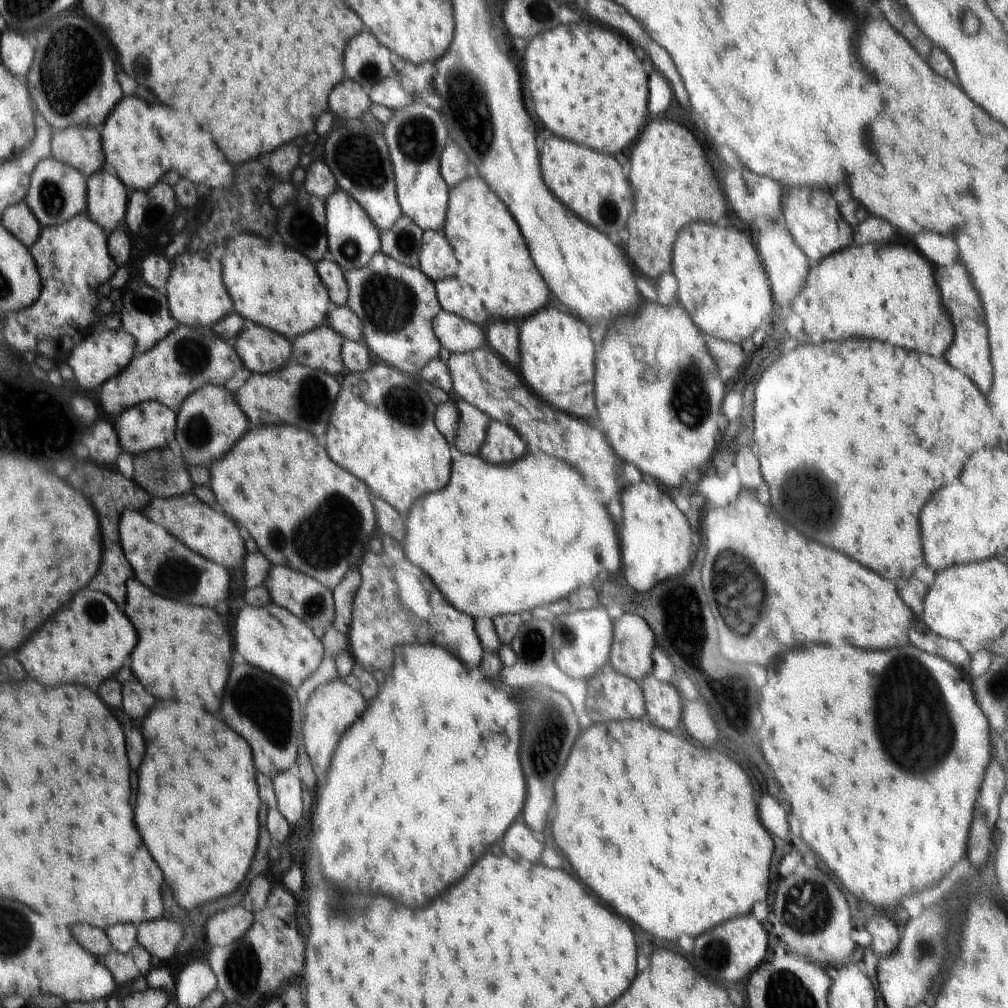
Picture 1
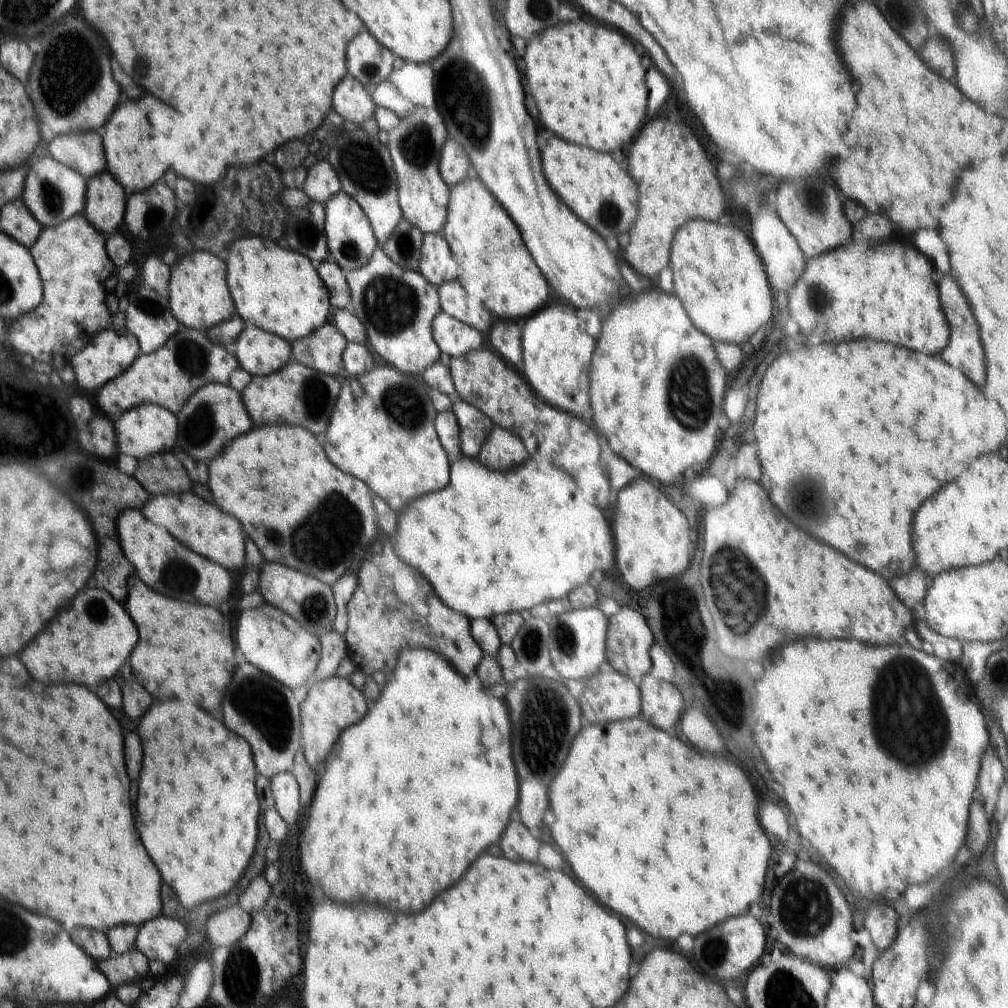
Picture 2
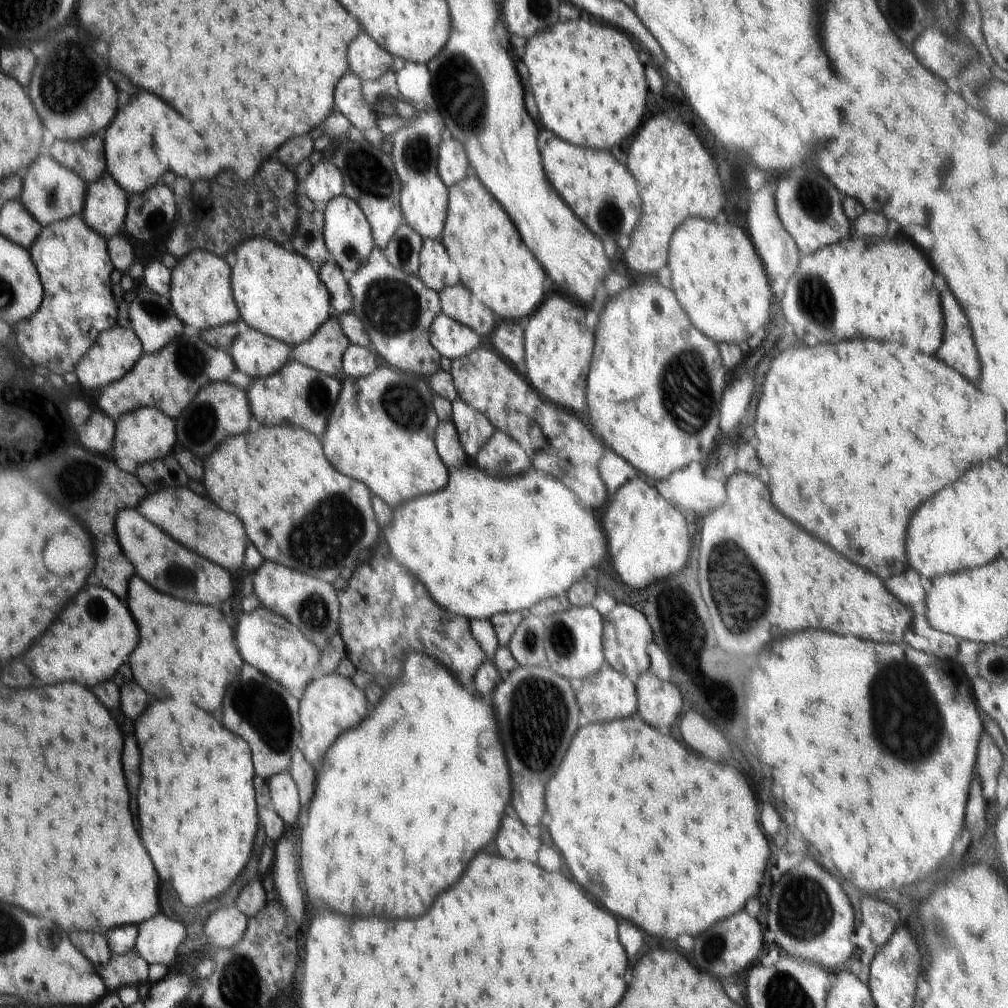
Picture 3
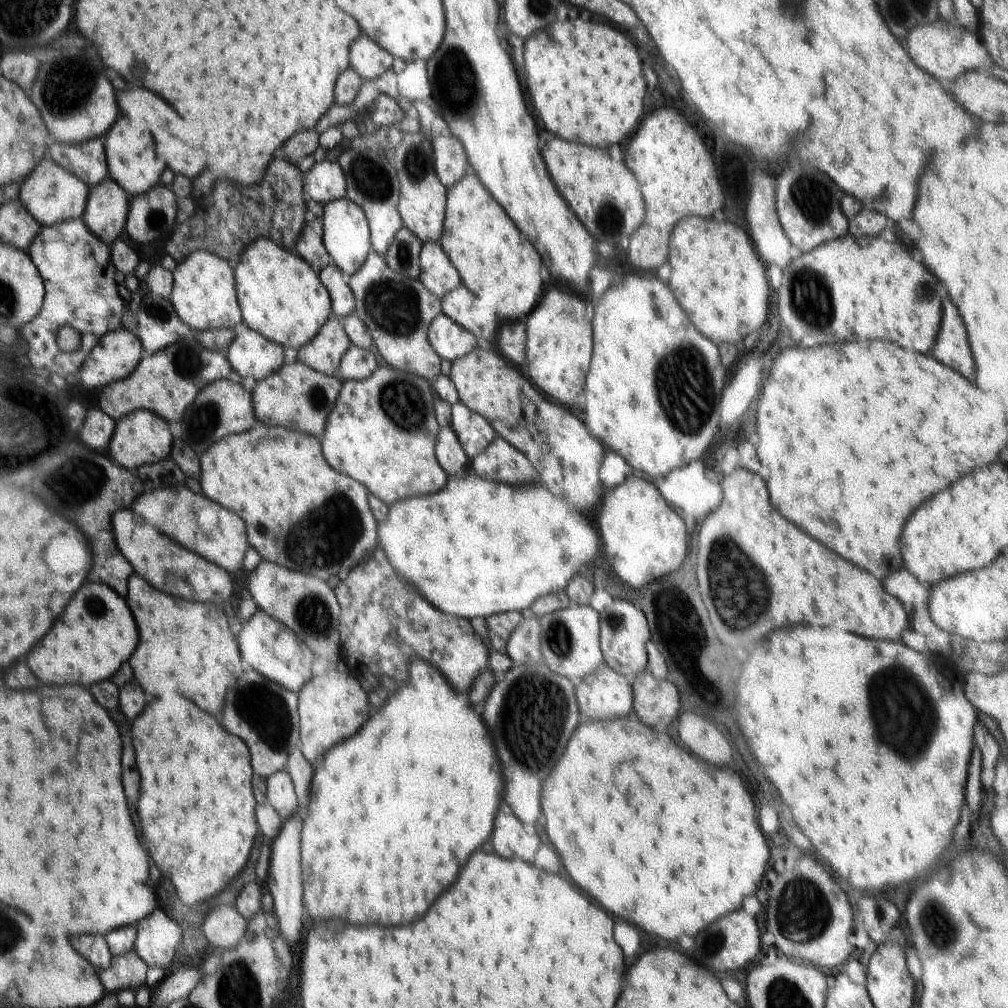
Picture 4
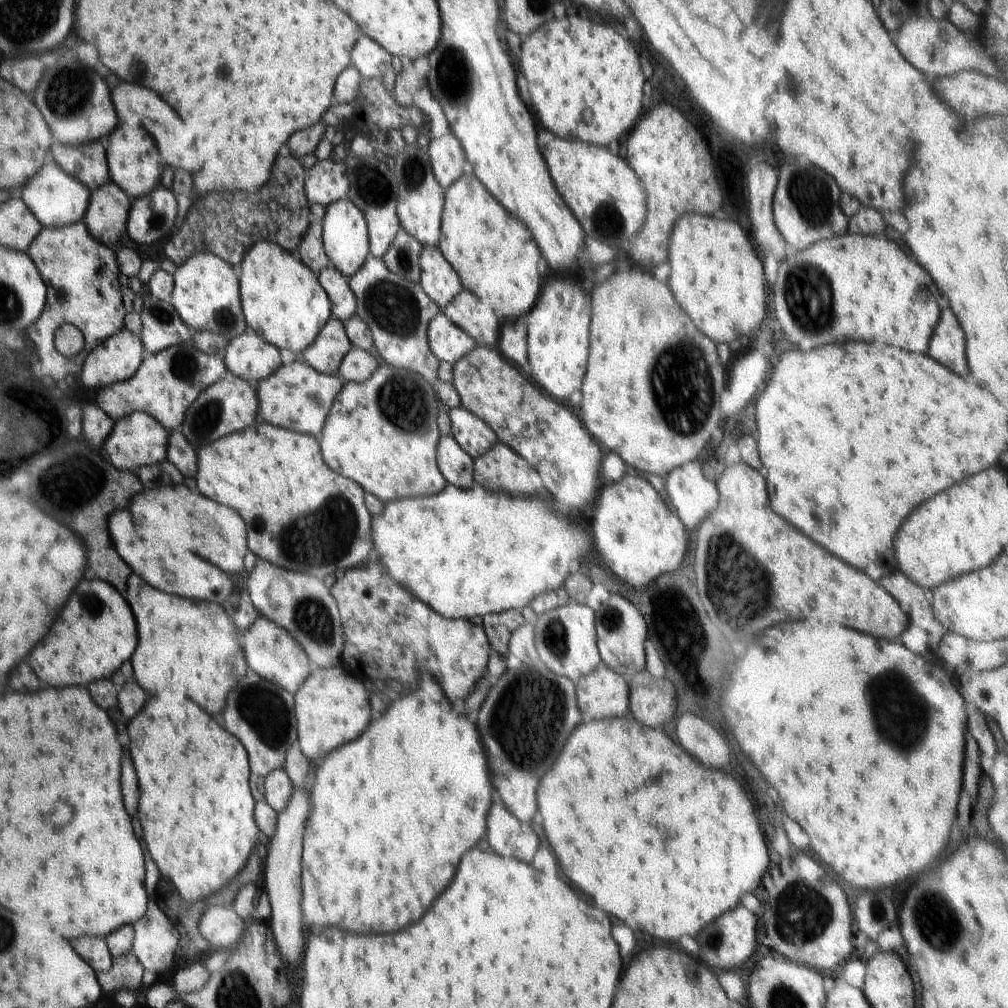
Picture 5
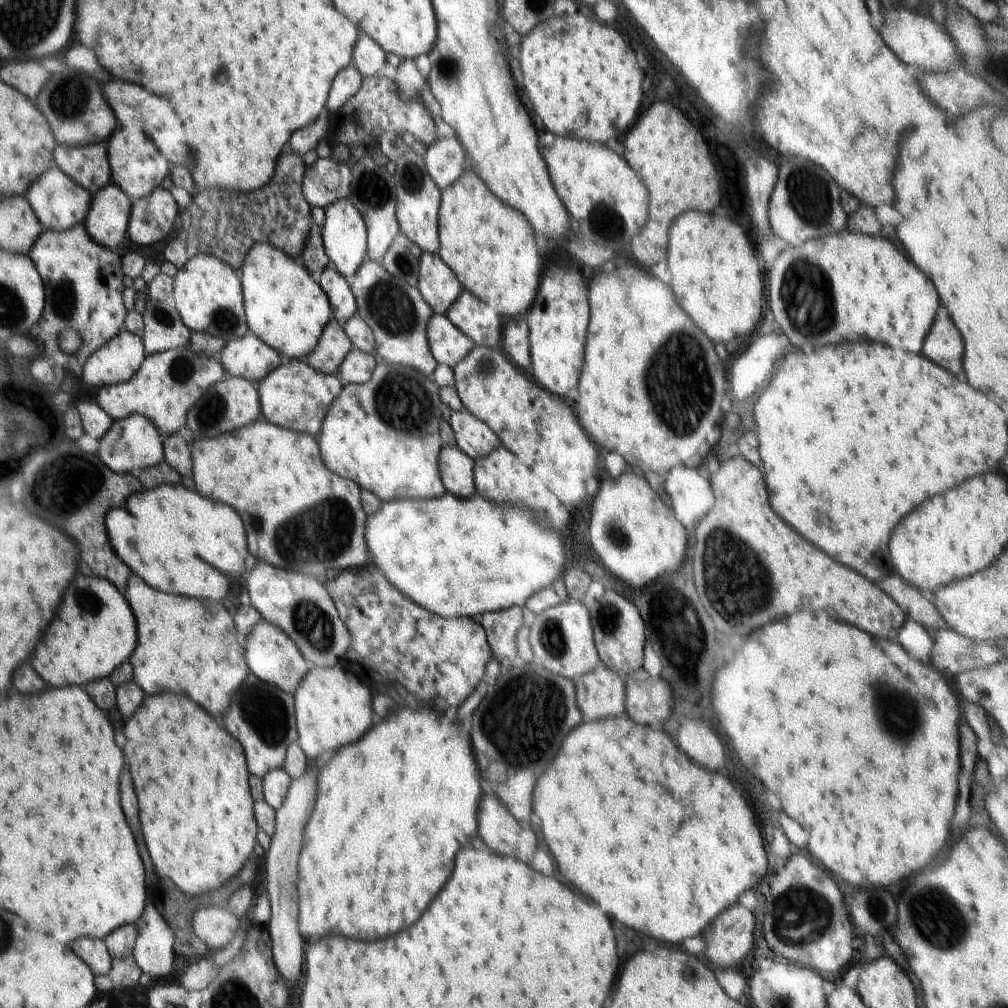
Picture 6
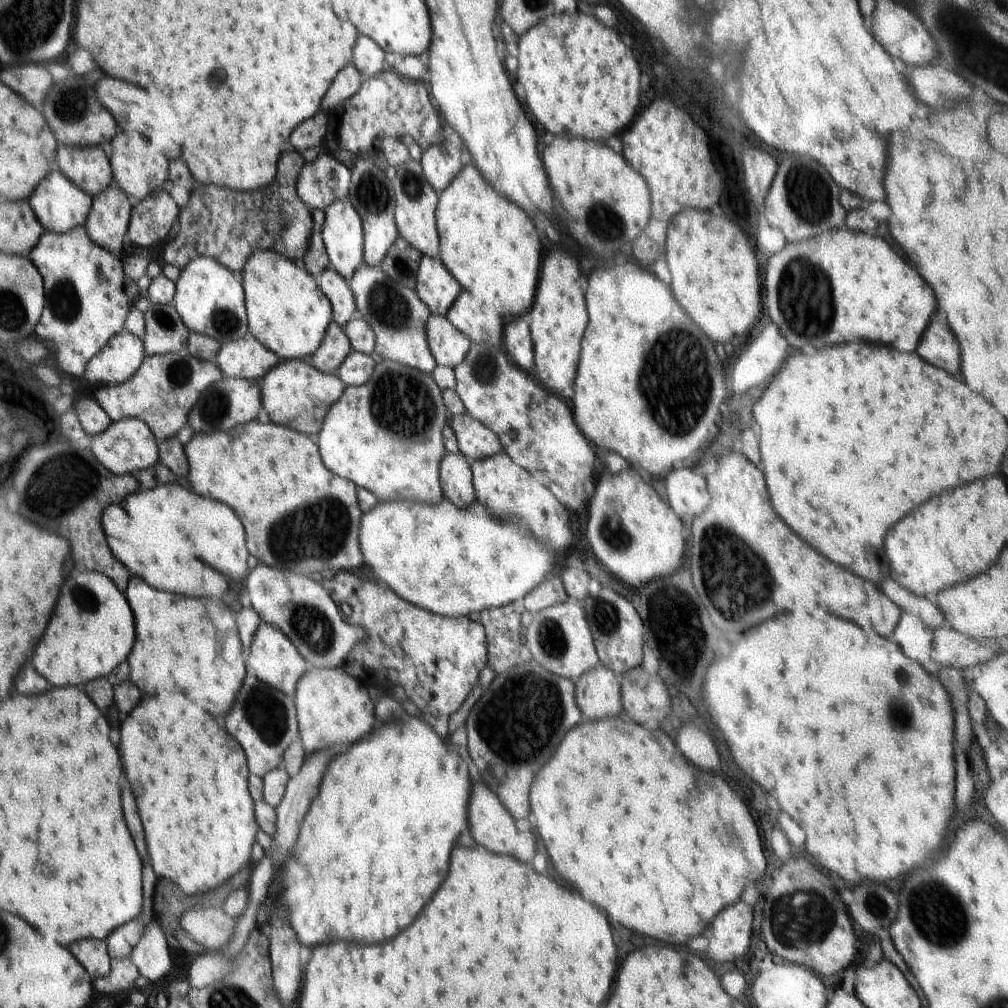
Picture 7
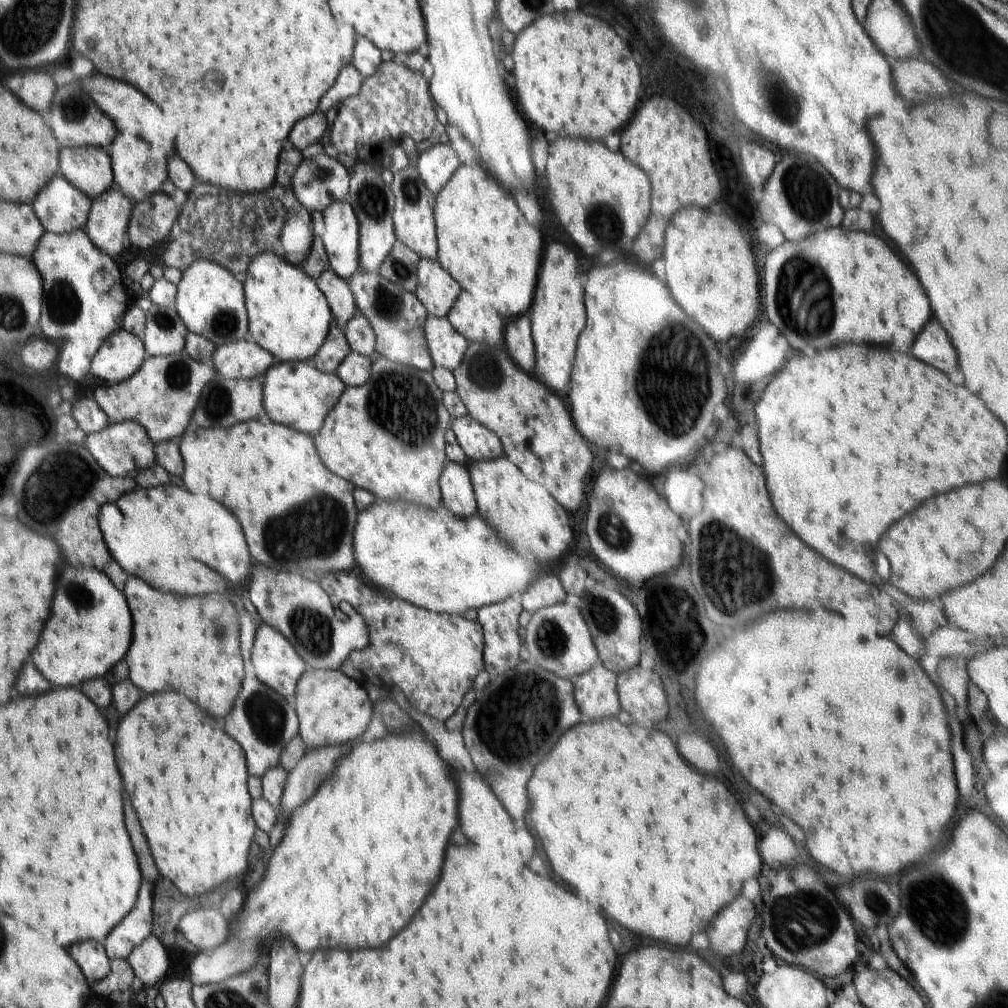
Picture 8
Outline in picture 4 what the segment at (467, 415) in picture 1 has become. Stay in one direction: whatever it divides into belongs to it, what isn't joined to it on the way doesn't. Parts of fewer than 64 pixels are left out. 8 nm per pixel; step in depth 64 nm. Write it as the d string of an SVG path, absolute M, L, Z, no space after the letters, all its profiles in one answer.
M462 401L452 405L450 426L470 460L486 450L497 435L486 419L479 417L477 413L462 404Z

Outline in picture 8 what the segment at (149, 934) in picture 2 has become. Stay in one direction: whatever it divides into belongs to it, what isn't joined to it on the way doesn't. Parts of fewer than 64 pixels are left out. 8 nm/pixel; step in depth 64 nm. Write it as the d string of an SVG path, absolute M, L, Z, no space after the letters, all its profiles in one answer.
M150 935L129 954L127 961L133 966L134 974L146 987L158 986L168 972L168 953L165 946L154 935Z

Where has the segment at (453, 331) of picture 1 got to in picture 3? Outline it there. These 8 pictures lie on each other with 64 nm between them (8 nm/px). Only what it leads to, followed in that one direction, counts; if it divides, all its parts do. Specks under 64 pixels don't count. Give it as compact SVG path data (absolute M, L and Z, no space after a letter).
M444 313L436 315L430 328L430 342L440 356L449 360L460 358L482 346L481 338L468 326L456 322Z

